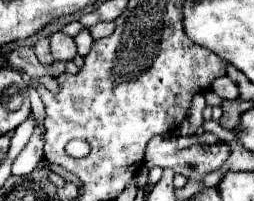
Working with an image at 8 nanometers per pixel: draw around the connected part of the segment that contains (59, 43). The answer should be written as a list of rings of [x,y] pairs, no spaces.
[[[54,33],[50,37],[50,49],[52,49],[54,61],[68,61],[68,59],[74,59],[76,55],[74,39],[64,33]]]

